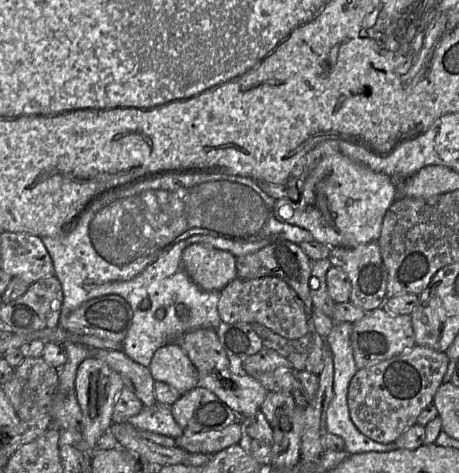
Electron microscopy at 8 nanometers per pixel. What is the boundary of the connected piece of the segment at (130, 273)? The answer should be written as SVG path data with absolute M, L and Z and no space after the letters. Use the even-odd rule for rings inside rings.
M215 172L166 173L157 177L145 176L131 184L111 189L96 197L82 212L73 227L66 234L59 237L40 237L52 258L55 276L60 281L63 290L63 306L59 317L59 326L64 328L64 323L69 315L87 301L104 295L119 295L130 304L133 311L132 324L123 341L121 350L133 361L145 367L148 367L151 364L157 349L175 342L182 334L197 328L217 329L221 322L217 309L219 292L205 291L201 289L187 275L182 264L182 253L188 246L195 243L203 243L220 250L228 251L235 257L240 257L256 252L276 240L288 240L298 245L301 242L310 242L314 240L314 236L308 230L282 222L276 217L274 212L275 199L268 196L262 189L260 189L256 184L256 180L257 179L252 179L250 177ZM179 304L184 304L189 308L190 315L188 320L181 320L176 315L176 306ZM159 310L162 310L164 313L163 317L160 319L156 318L156 313Z

